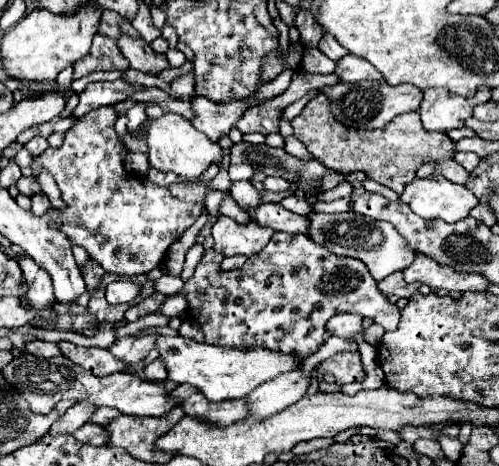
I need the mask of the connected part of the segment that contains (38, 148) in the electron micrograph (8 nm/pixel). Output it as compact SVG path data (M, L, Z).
M36 136L36 138L32 138L32 140L26 144L26 148L28 148L28 152L30 152L32 156L40 156L40 154L48 148L48 142L46 142L46 138Z

